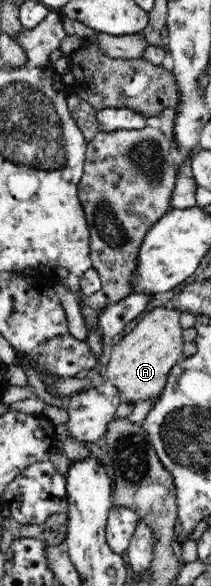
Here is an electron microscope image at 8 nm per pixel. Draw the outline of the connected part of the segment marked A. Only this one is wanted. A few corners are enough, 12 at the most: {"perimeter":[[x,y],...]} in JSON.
{"perimeter":[[157,306],[111,348],[125,400],[159,397],[183,361],[181,310]]}

